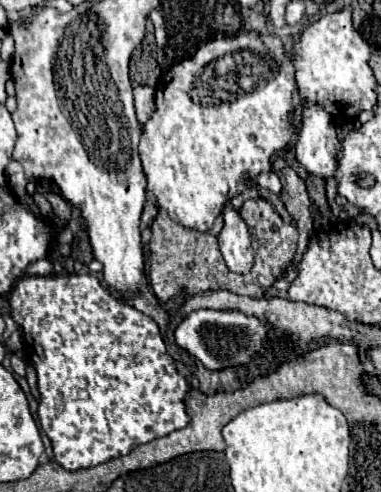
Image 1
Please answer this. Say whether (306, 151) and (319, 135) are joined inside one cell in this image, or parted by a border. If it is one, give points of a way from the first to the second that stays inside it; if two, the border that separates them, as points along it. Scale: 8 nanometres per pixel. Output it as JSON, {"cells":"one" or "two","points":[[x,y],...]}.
{"cells":"one","points":[[311,143]]}

